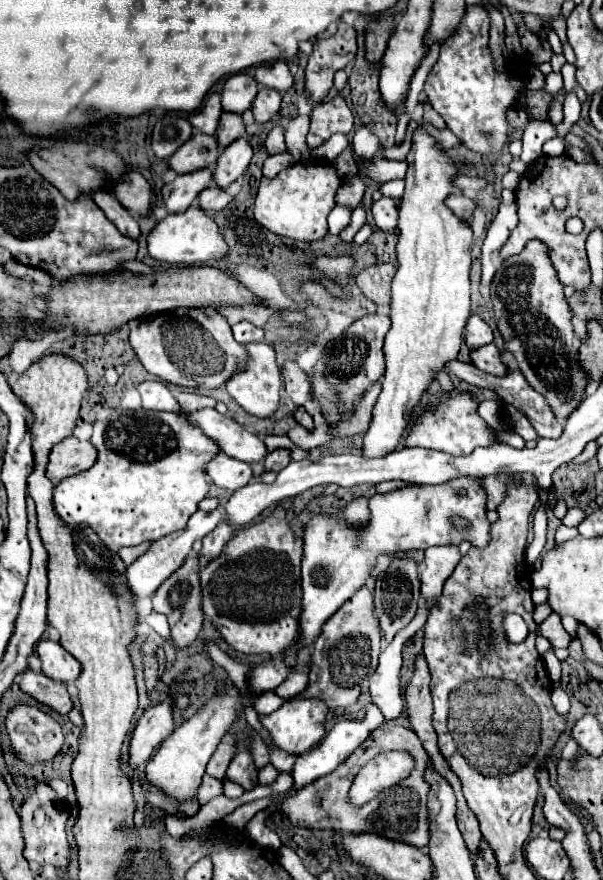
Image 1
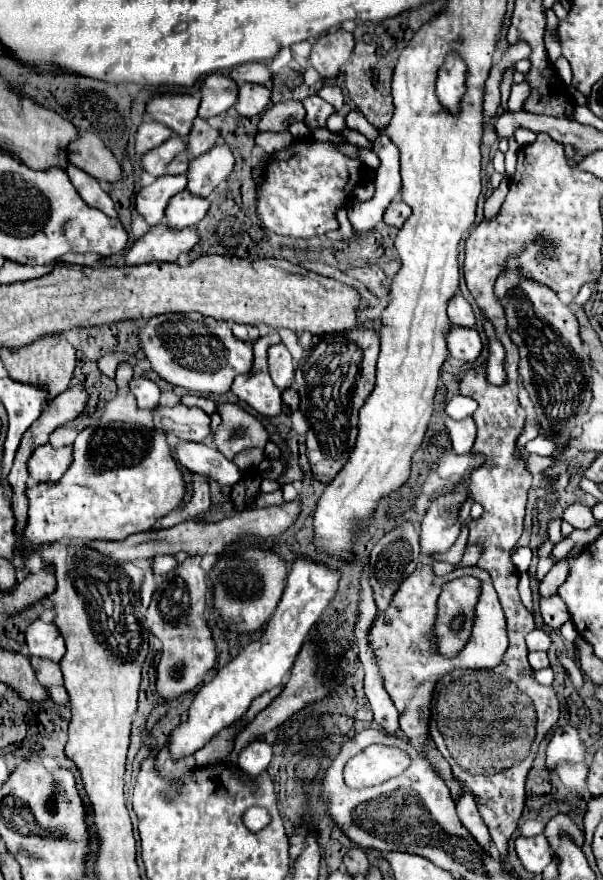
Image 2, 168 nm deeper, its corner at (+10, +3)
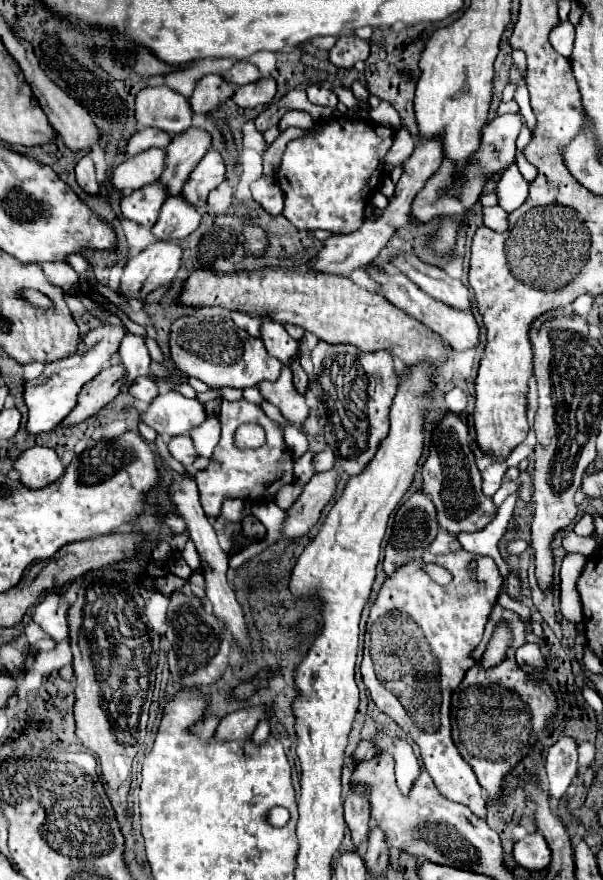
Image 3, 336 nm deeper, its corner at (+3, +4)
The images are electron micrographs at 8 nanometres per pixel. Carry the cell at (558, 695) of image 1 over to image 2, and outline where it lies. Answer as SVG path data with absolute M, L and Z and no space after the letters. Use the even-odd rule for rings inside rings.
M545 667L545 669L532 669L532 676L537 683L541 685L551 685L553 683L553 671L551 667Z

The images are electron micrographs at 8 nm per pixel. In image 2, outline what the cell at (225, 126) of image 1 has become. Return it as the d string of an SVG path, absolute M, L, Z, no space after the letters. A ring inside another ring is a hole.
M195 119L193 121L193 127L191 127L191 133L187 137L187 151L191 153L191 157L199 157L203 153L207 153L215 141L219 137L219 131L209 127L203 119Z

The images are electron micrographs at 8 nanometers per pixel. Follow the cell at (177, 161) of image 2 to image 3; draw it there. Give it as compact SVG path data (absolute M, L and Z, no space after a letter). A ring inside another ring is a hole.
M150 148L142 154L136 154L134 158L124 160L112 174L112 184L122 190L136 190L146 184L156 182L162 176L162 170L166 168L166 150L162 148Z

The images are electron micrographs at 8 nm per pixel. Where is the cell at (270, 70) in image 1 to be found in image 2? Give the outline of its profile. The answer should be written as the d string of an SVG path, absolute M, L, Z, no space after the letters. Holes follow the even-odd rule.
M243 63L239 67L229 69L229 77L237 83L249 81L249 83L267 83L271 81L271 73L263 63Z

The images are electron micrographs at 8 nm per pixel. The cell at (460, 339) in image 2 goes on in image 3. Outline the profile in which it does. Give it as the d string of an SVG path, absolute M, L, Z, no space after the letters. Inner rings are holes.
M368 268L368 274L372 280L376 280L384 290L386 290L386 298L398 306L400 310L404 310L406 314L410 314L412 318L420 320L422 324L426 324L432 332L436 332L452 350L470 350L476 348L480 344L478 340L478 324L476 318L472 316L472 312L460 312L454 310L450 306L446 306L444 302L438 302L434 298L430 298L426 292L422 292L412 280L408 280L404 274L386 274L386 272L378 272L374 268Z

